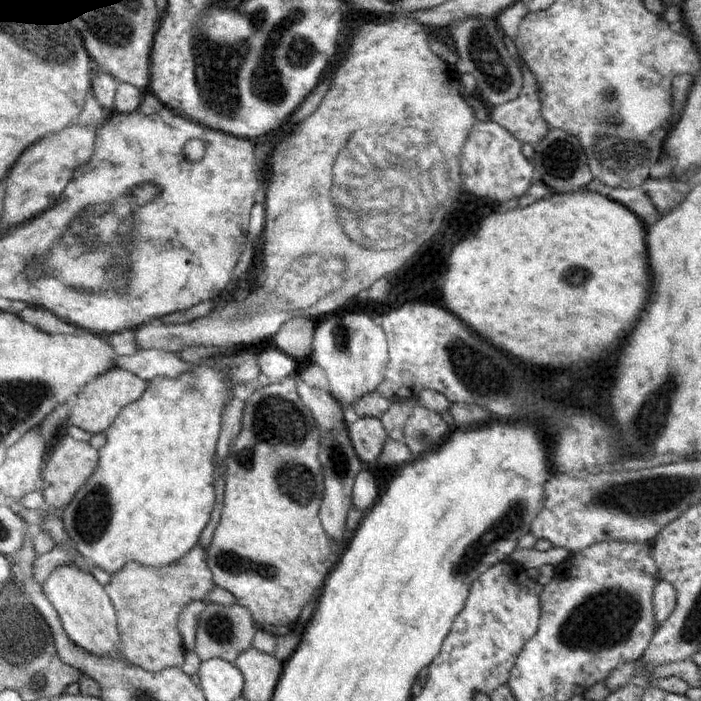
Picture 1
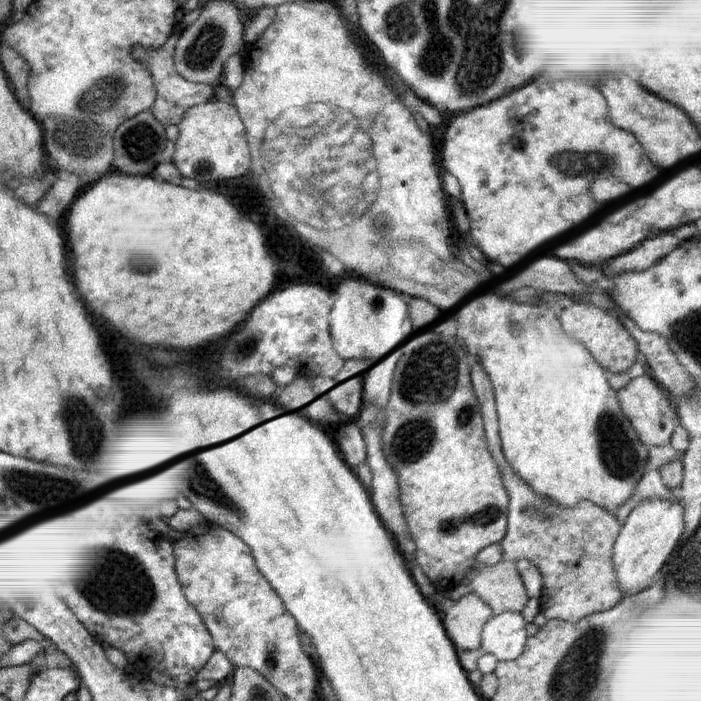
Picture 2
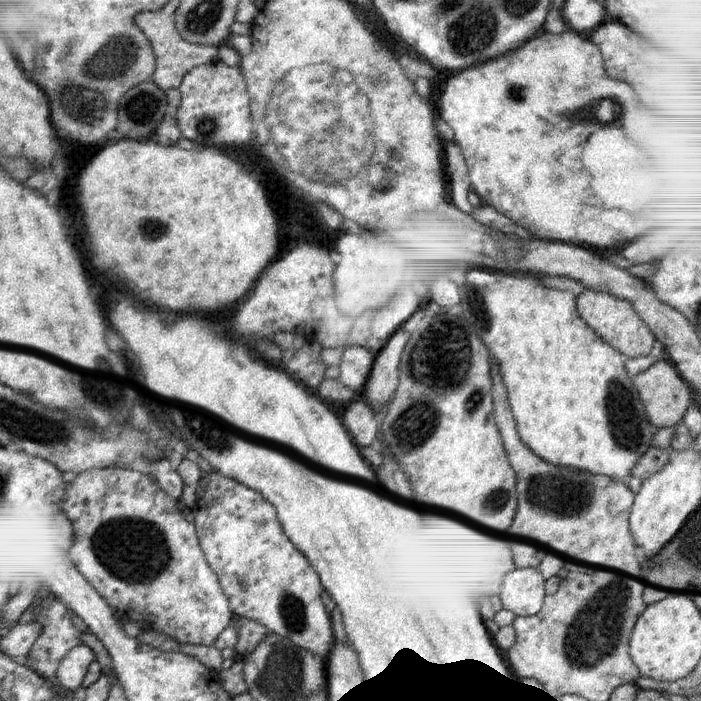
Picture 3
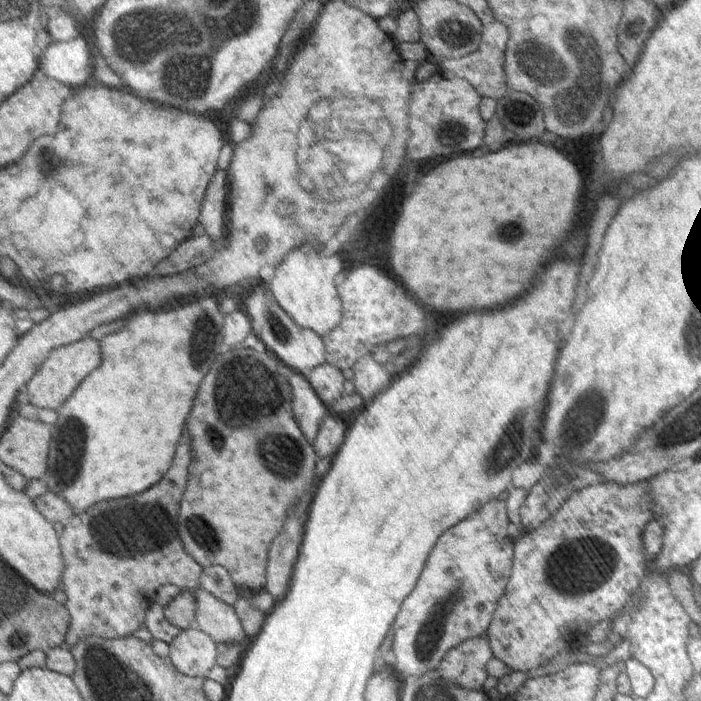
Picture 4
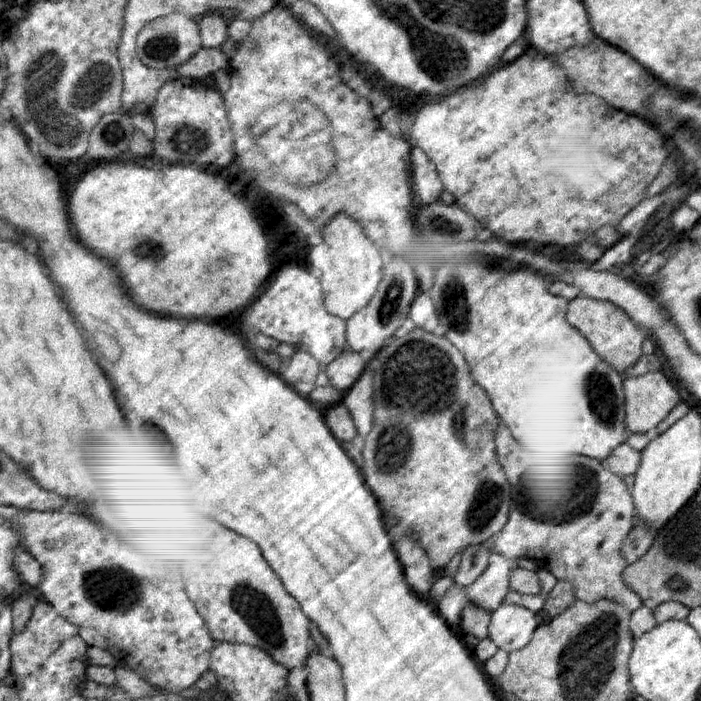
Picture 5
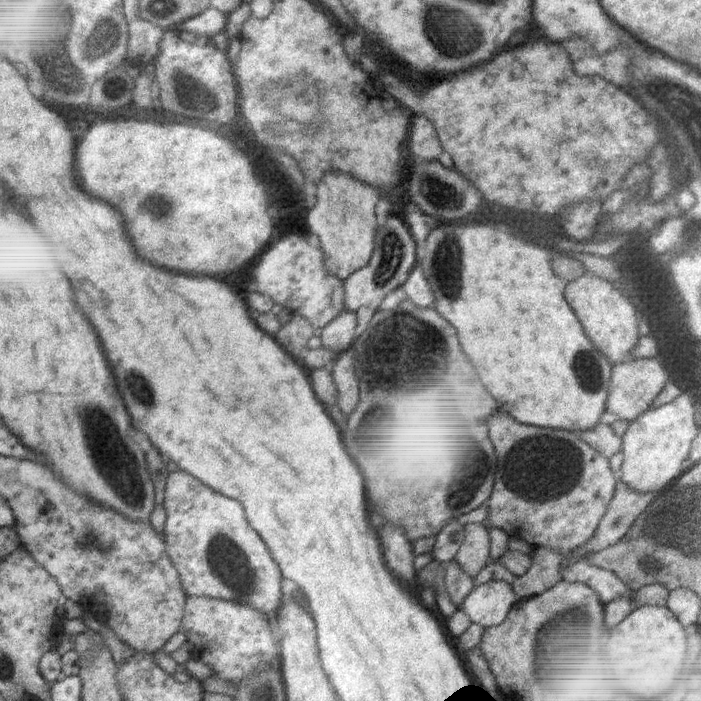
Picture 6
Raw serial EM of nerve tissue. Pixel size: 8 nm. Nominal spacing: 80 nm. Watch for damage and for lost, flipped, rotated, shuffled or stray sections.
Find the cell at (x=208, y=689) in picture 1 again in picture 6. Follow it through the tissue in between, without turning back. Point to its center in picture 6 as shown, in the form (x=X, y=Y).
(x=488, y=604)

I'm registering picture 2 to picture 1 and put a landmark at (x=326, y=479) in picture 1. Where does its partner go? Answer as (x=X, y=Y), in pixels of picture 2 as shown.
(x=390, y=437)

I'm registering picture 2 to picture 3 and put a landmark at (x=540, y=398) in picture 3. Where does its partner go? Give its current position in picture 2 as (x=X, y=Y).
(x=527, y=418)

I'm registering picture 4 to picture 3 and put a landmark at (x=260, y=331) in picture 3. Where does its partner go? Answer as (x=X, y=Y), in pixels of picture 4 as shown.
(x=417, y=342)

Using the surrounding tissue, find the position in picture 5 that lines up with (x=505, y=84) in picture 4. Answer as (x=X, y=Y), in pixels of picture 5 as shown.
(x=126, y=104)

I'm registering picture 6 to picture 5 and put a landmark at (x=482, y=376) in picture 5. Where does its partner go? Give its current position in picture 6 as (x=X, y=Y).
(x=474, y=350)

